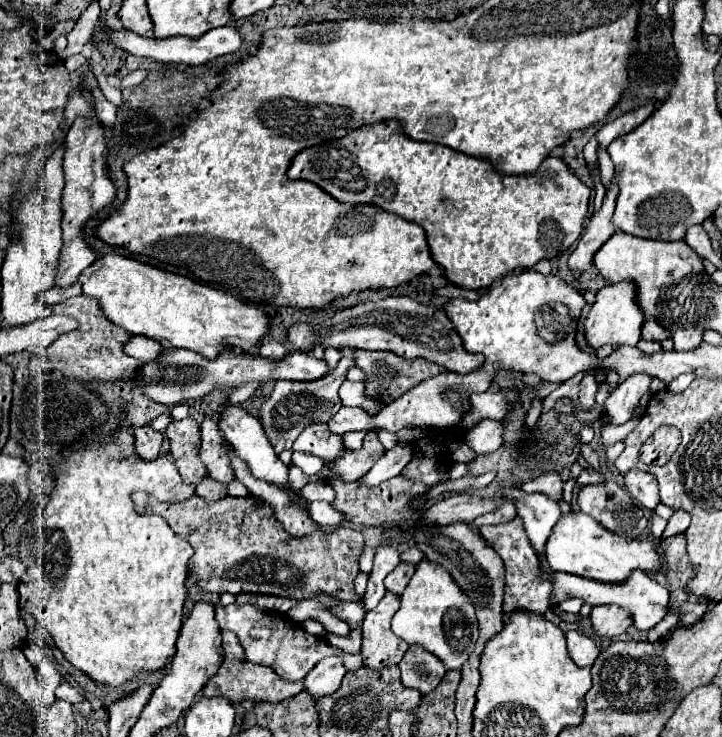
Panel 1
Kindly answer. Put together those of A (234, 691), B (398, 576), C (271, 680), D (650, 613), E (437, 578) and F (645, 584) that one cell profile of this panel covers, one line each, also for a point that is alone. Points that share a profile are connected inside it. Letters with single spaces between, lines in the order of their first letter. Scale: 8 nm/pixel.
A C
B
D F
E

